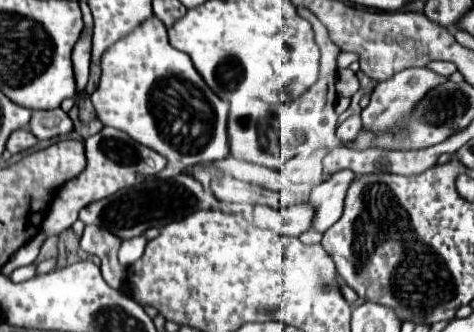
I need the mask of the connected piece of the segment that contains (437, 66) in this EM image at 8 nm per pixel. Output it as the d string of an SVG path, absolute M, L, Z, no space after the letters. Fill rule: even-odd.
M441 60L429 62L427 68L433 70L433 72L437 72L437 74L441 74L441 76L451 76L451 74L457 70L457 68L453 66L453 62L441 62Z

